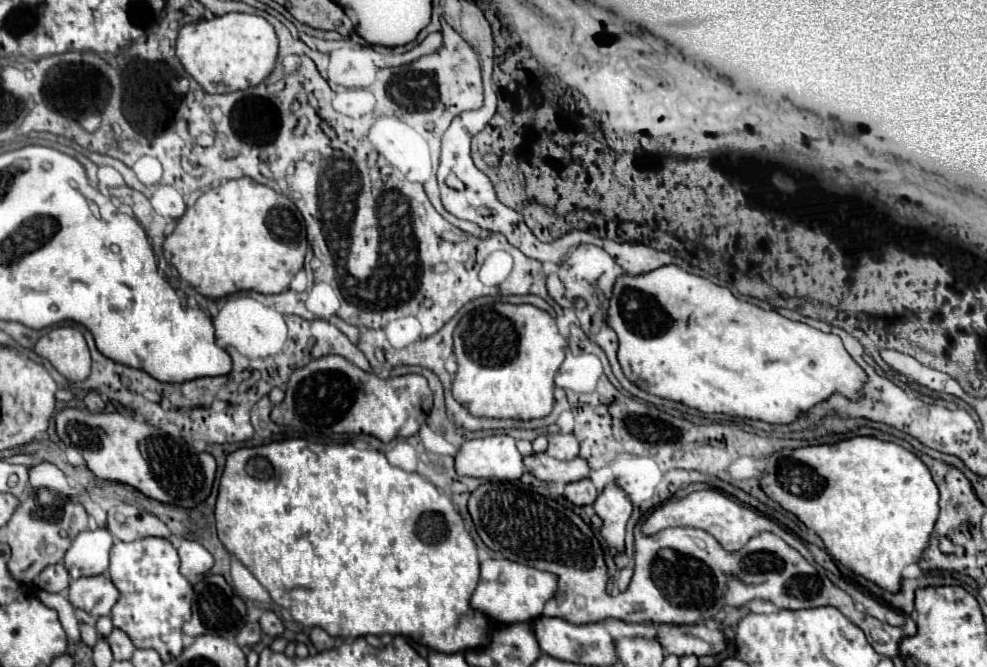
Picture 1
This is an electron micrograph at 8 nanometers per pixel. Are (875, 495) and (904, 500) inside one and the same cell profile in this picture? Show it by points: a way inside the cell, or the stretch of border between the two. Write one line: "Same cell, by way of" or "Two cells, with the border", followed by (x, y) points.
Same cell, by way of (887, 508)

